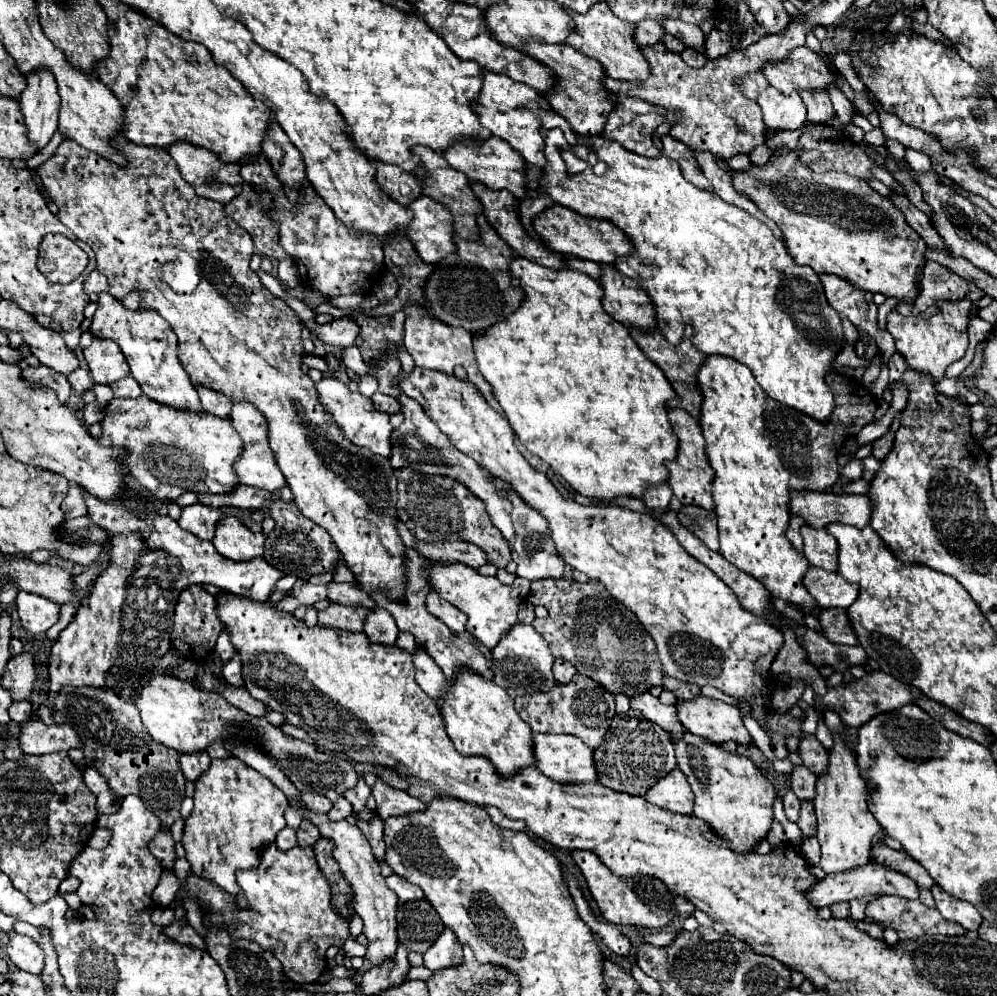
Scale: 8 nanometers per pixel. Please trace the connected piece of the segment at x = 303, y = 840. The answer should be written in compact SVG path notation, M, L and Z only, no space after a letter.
M301 822L301 828L297 830L297 842L299 842L299 846L313 846L315 844L315 840L319 838L319 834L315 834L315 836L309 836L309 822Z

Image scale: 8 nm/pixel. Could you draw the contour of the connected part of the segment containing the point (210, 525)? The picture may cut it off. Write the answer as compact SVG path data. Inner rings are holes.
M193 504L193 506L183 506L181 518L177 522L183 530L189 530L203 540L211 540L211 532L215 532L215 520L219 520L221 514L223 512L207 508L203 504Z

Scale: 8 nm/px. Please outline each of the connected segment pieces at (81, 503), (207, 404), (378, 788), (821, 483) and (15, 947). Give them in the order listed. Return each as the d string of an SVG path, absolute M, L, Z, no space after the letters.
M71 484L67 496L65 496L63 504L61 504L61 510L63 510L65 518L81 518L81 516L87 514L87 506L85 506L85 500L81 496L79 486Z
M195 386L195 390L199 394L199 400L201 400L205 412L229 418L227 412L231 410L231 400L227 400L227 396L223 396L221 392L213 392L209 388L203 388L203 386Z
M377 778L375 786L371 788L371 796L377 802L377 814L385 820L389 816L397 816L397 814L407 814L407 812L415 812L415 810L423 810L425 804L419 802L417 798L407 796L403 790L391 788L387 786L381 778Z
M705 356L699 372L697 372L697 388L701 390L701 416L699 424L707 442L707 458L711 468L715 470L713 478L713 504L717 514L719 528L719 552L739 570L755 576L759 582L767 586L771 596L789 600L793 604L805 606L807 612L815 608L815 600L803 586L803 574L809 568L809 562L803 554L799 554L791 542L785 538L785 530L789 526L789 488L797 490L825 490L833 486L839 476L837 456L843 448L843 442L855 436L865 424L873 420L877 410L877 400L867 392L867 388L853 378L847 378L837 372L827 374L827 386L835 398L835 410L829 420L813 420L811 416L793 410L773 398L767 392L761 392L753 372L735 362L729 356Z
M11 932L9 944L7 944L5 950L7 950L11 962L17 968L29 970L29 972L35 972L35 974L43 970L43 950L39 948L39 944L33 938Z

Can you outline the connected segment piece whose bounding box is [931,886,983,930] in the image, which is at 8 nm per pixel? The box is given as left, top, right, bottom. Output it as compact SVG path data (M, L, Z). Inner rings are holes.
M933 886L933 898L937 902L937 910L941 912L943 918L959 922L965 930L977 930L981 924L981 916L975 910L973 904L967 904L963 900L957 900L953 896L949 896L947 892L943 892L939 886Z

